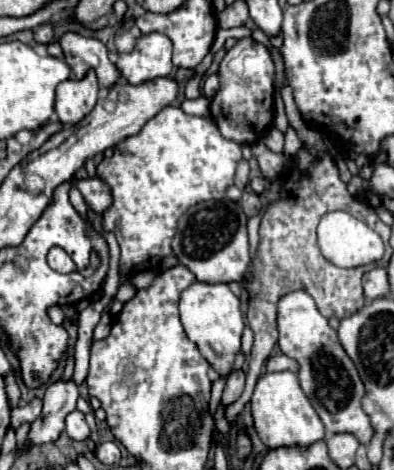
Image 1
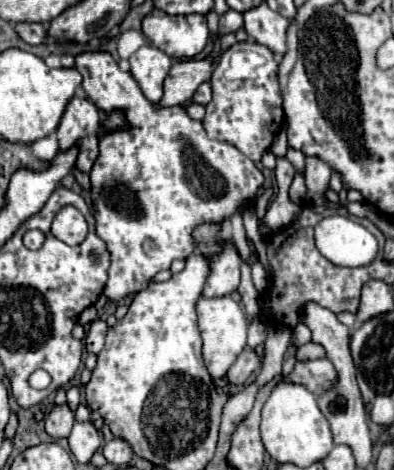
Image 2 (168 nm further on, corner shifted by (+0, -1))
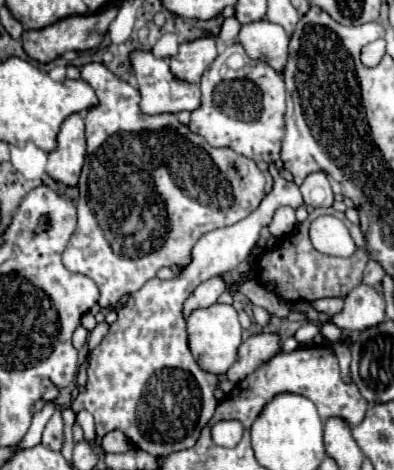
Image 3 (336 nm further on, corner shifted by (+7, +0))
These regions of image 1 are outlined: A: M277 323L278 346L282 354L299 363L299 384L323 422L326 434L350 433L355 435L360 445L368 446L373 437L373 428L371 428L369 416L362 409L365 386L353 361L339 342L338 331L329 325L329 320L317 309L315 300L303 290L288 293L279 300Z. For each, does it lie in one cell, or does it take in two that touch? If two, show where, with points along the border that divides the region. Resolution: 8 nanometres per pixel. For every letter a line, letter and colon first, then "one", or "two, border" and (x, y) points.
A: one

